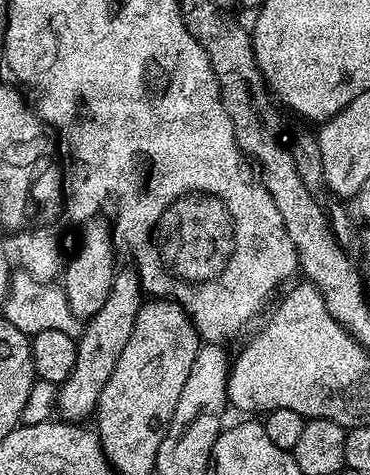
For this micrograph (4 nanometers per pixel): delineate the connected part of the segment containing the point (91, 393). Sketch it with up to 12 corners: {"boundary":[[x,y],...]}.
{"boundary":[[121,267],[110,296],[79,335],[57,411],[95,411],[144,303],[140,277]]}

